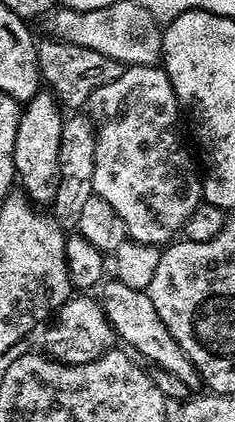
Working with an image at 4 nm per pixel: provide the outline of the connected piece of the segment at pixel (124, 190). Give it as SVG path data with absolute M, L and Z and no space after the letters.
M144 64L125 67L124 73L114 78L114 82L94 90L88 99L86 112L96 126L92 175L94 195L102 198L102 202L108 203L118 218L122 218L129 241L155 246L167 245L202 203L202 176L201 173L196 173L196 168L180 141L180 128L176 123L180 120L182 108L174 94L170 78L160 66Z

